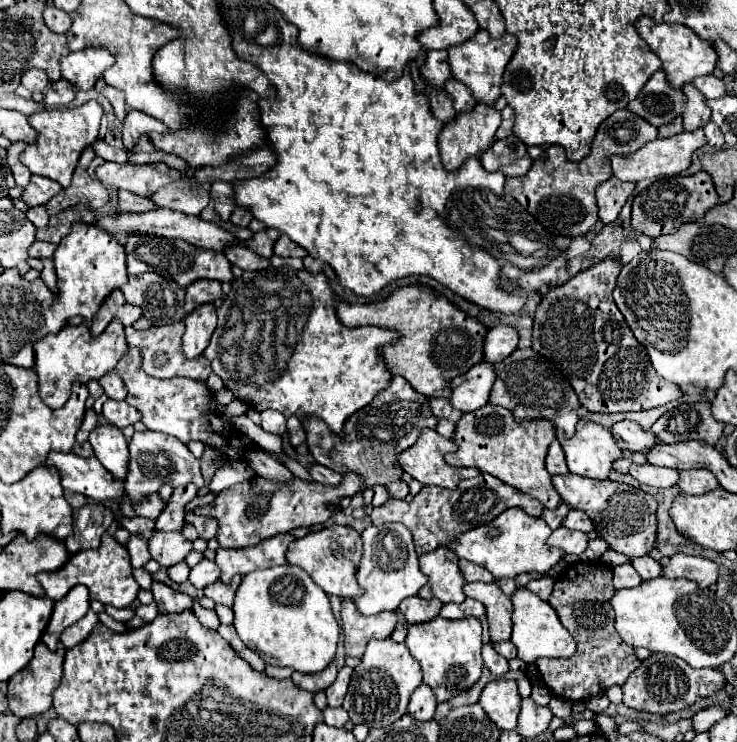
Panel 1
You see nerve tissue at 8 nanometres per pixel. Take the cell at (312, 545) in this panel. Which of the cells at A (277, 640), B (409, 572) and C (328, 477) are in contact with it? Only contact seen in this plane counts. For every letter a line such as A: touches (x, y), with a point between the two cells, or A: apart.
A: touches (310, 577)
B: touches (357, 569)
C: apart

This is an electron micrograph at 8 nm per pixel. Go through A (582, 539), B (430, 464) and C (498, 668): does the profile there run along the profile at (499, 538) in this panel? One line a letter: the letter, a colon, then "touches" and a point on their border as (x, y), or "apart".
A: touches (552, 546)
B: apart
C: apart

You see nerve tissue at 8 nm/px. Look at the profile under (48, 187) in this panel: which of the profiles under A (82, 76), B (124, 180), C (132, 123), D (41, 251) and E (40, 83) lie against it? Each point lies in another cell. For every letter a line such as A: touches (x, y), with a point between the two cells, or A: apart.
A: apart
B: apart
C: apart
D: apart
E: apart

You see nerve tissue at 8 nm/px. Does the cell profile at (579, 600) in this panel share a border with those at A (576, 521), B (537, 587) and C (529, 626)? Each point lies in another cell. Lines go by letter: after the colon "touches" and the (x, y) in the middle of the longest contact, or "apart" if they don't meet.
A: apart
B: touches (551, 589)
C: touches (569, 634)

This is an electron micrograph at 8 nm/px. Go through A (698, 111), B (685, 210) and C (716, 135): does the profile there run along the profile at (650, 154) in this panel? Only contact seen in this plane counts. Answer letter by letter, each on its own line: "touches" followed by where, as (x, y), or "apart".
A: touches (692, 130)
B: touches (668, 177)
C: touches (705, 134)

